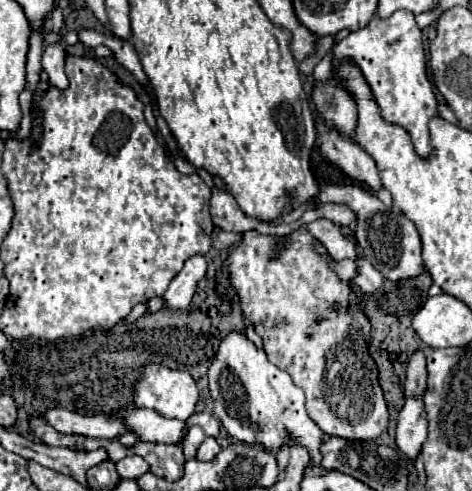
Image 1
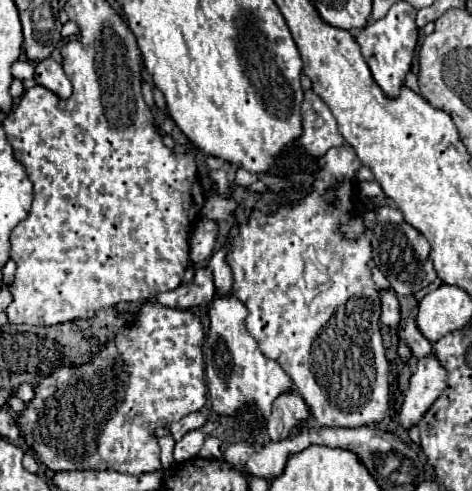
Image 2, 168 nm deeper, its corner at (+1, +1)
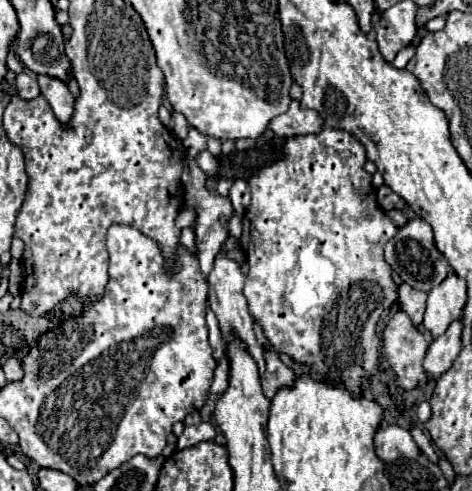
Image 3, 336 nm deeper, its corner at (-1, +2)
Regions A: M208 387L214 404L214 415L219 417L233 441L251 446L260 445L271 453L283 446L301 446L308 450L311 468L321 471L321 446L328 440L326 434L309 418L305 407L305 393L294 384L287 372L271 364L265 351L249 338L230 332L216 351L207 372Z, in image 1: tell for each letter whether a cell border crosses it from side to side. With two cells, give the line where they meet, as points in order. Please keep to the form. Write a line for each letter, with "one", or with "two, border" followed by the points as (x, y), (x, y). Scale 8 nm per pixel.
A: one

